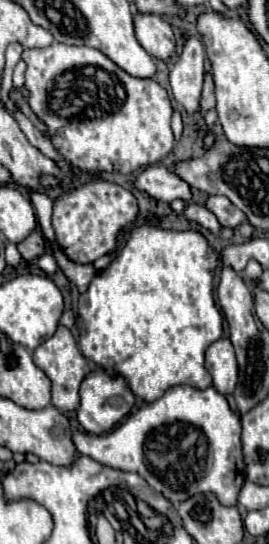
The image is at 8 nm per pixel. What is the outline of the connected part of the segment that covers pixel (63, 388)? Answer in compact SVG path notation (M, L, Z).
M59 325L55 335L51 339L47 339L45 343L41 343L33 351L33 361L51 379L51 401L53 401L53 405L59 411L75 411L79 407L79 385L81 385L81 379L85 379L85 375L89 375L91 369L89 369L87 359L81 355L73 333L67 327Z

